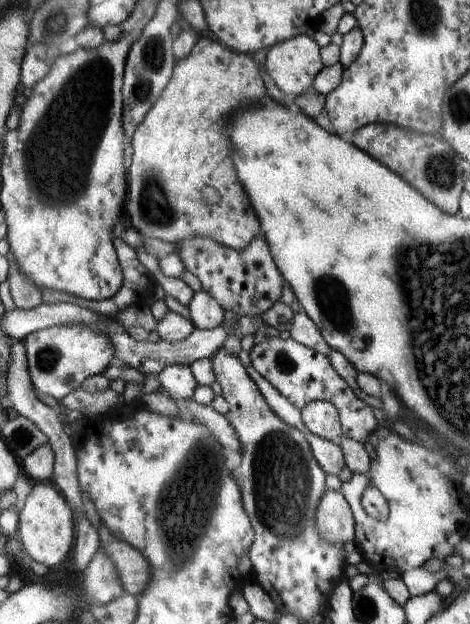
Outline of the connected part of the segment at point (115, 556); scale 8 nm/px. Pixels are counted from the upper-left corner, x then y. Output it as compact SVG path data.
M102 523L98 535L100 549L112 560L125 592L138 596L151 578L145 557L135 547L112 537L109 529Z

